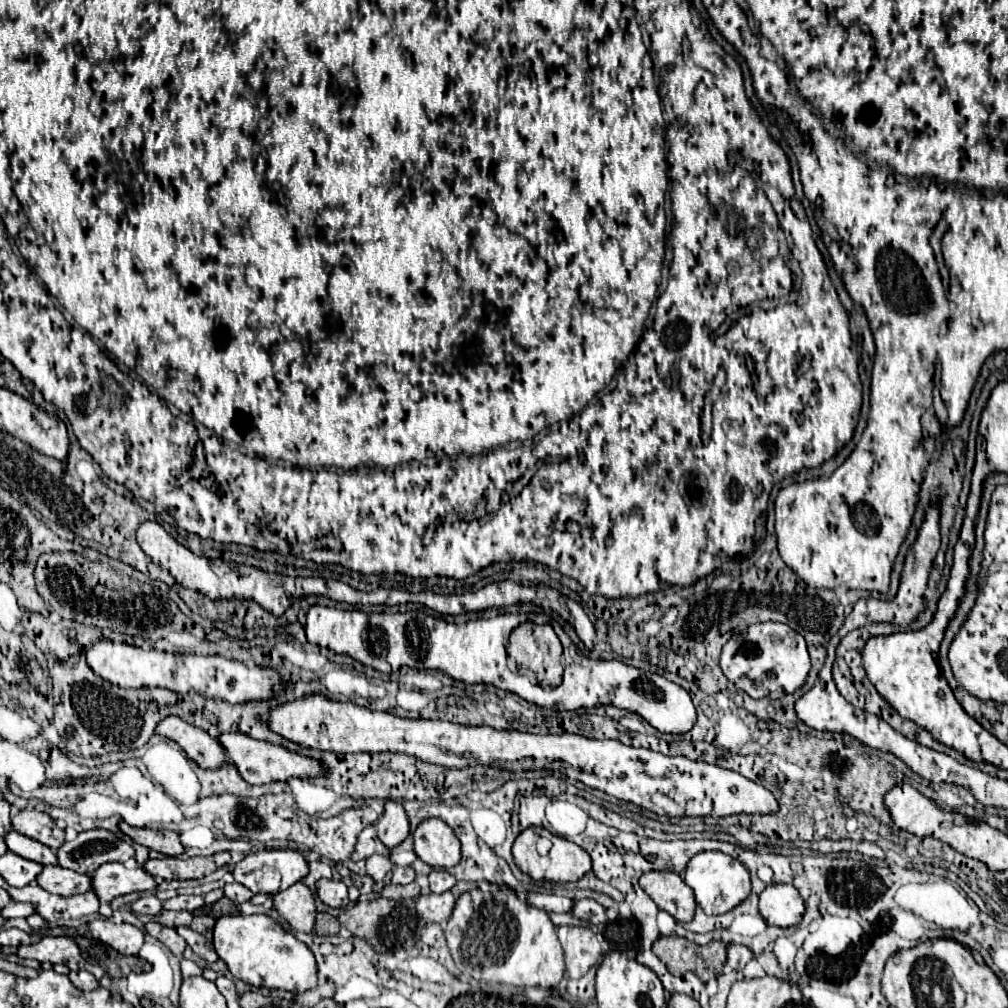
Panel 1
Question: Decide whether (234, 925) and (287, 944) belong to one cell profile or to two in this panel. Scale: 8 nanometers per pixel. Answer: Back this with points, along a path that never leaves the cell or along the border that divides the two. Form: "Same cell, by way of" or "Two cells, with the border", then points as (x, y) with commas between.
Same cell, by way of (262, 933)

